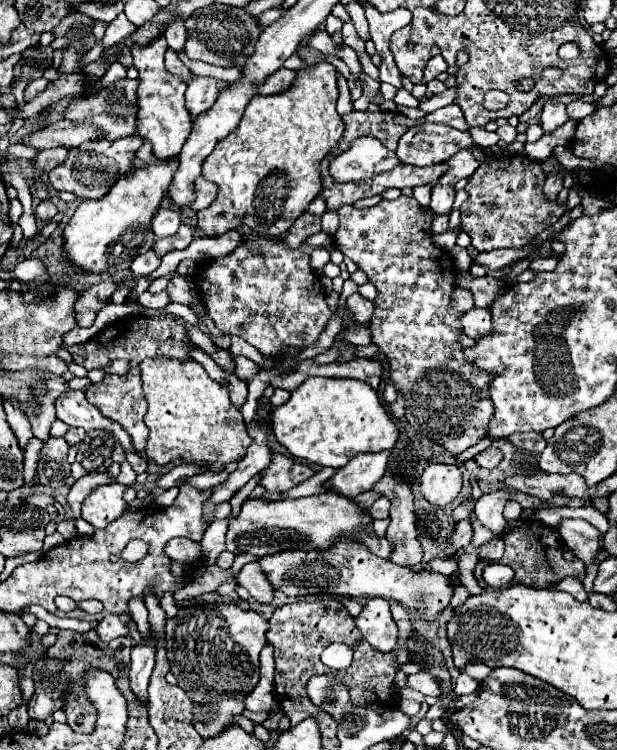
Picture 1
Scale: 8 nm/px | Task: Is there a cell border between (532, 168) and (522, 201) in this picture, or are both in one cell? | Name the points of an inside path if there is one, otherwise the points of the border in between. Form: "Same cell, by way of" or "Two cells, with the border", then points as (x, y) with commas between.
Same cell, by way of (529, 183)

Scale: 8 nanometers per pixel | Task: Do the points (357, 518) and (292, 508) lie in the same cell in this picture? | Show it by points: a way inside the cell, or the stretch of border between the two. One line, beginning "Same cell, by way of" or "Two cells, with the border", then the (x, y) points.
Same cell, by way of (295, 515)

